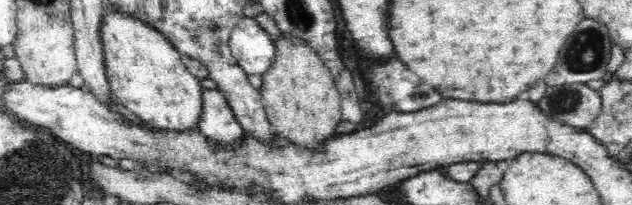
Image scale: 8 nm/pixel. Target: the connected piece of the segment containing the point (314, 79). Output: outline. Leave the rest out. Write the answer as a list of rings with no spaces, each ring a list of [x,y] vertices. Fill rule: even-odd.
[[[281,32],[274,44],[272,66],[261,74],[262,84],[259,87],[268,121],[273,130],[294,147],[324,153],[327,142],[338,136],[338,124],[343,122],[340,91],[332,73],[325,68],[324,61],[316,52],[301,40],[288,38]]]

